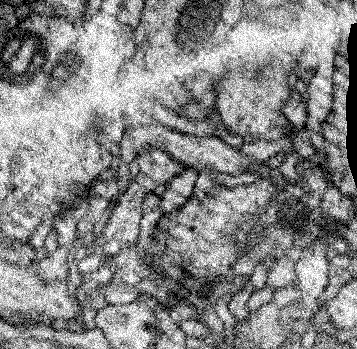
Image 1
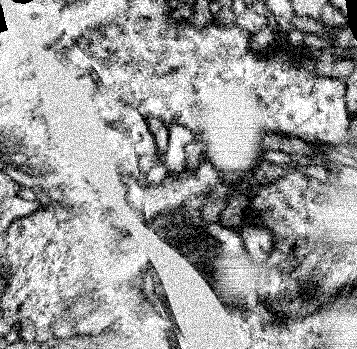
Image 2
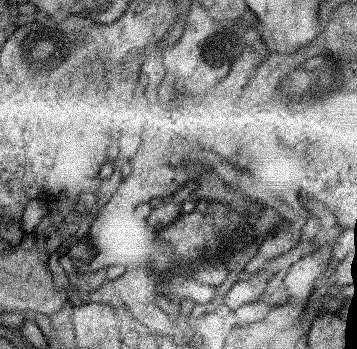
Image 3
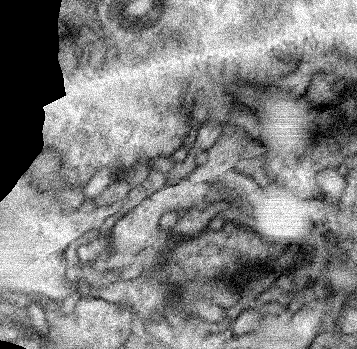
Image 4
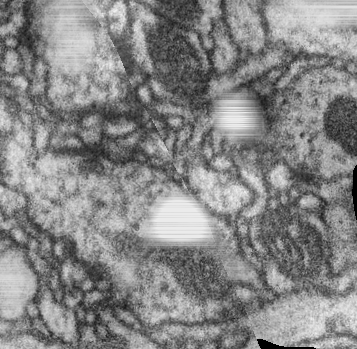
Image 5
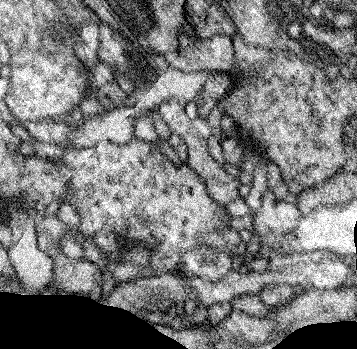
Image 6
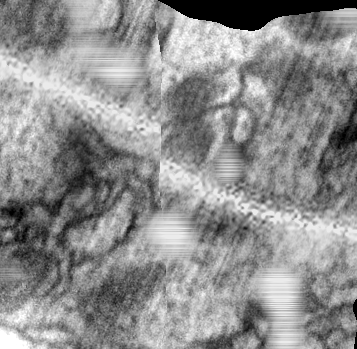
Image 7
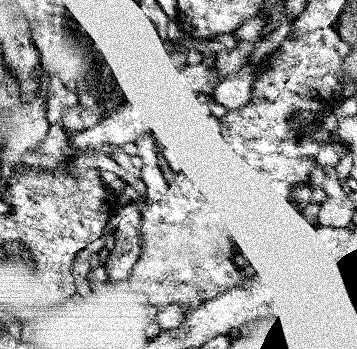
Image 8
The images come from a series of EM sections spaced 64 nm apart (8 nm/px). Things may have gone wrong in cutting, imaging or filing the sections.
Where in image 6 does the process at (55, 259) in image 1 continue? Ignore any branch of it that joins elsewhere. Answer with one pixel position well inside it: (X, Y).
(276, 216)

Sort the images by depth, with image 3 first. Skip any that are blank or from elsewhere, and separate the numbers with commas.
3, 4, 1, 6, 8, 2, 7, 5

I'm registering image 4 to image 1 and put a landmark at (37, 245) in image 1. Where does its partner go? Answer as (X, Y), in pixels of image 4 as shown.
(85, 196)

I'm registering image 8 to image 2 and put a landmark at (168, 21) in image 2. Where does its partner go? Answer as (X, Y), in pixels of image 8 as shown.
(239, 258)

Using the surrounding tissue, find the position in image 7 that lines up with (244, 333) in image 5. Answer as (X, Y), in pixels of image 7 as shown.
(70, 348)

